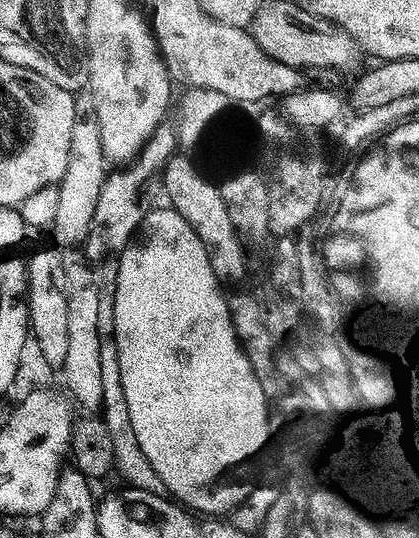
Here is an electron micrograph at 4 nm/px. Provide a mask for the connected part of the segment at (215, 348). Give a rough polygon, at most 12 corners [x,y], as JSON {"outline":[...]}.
{"outline":[[172,206],[120,253],[131,430],[197,514],[249,497],[269,404]]}

